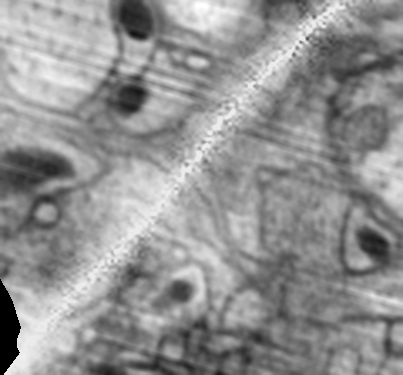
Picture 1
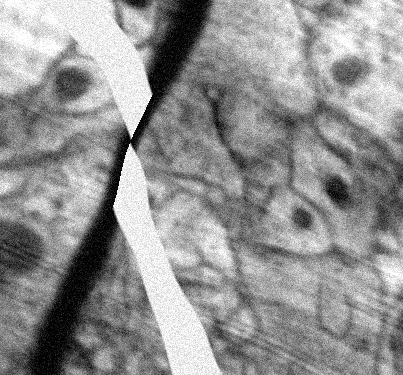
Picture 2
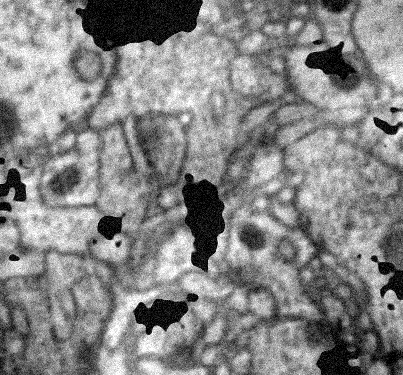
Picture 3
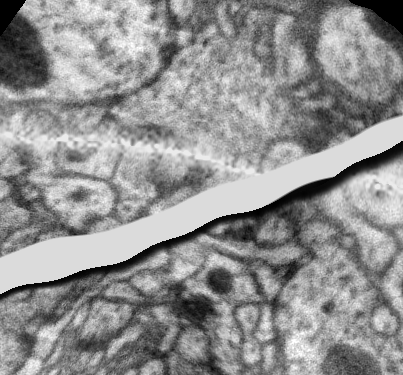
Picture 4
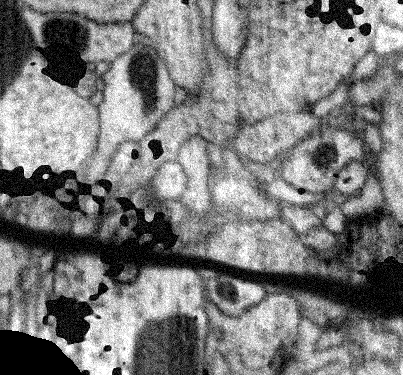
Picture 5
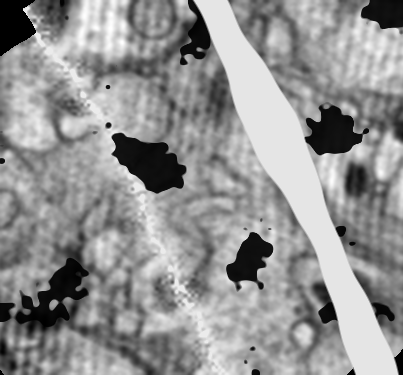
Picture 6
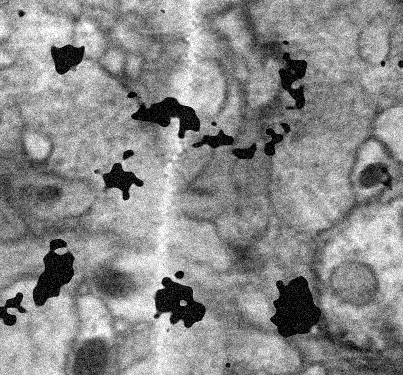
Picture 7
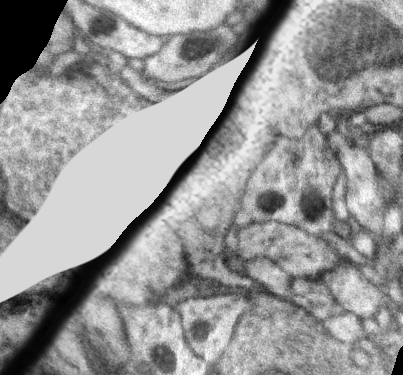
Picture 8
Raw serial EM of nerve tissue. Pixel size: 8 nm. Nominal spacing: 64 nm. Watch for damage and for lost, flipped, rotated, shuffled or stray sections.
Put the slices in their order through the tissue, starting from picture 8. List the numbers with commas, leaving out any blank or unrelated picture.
8, 2, 4, 3, 1, 6, 7, 5

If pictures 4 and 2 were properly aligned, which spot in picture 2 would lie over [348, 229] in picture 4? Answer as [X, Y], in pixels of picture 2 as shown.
[84, 130]

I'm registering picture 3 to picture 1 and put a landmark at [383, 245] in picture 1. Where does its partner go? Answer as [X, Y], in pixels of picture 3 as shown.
[58, 178]

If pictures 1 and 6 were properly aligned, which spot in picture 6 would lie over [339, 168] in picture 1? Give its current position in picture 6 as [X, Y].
[139, 60]

